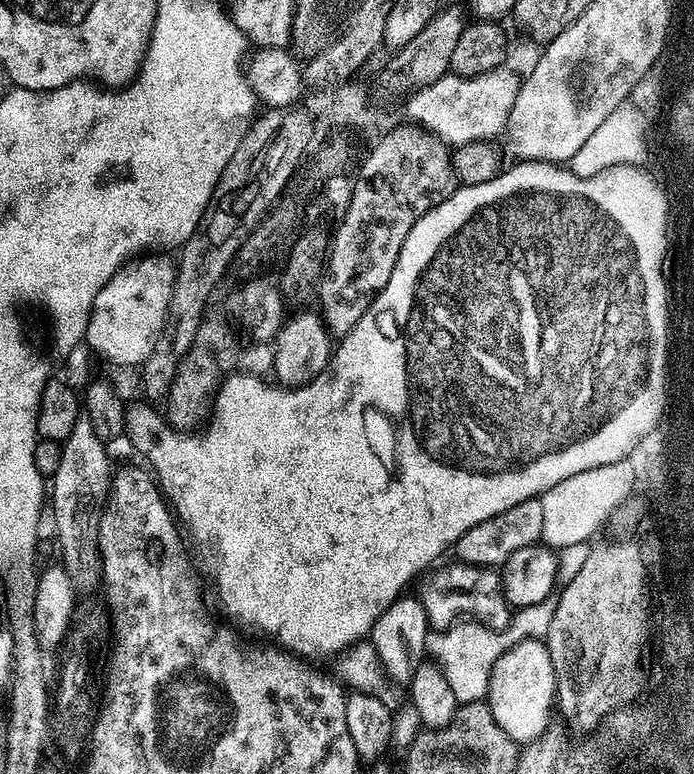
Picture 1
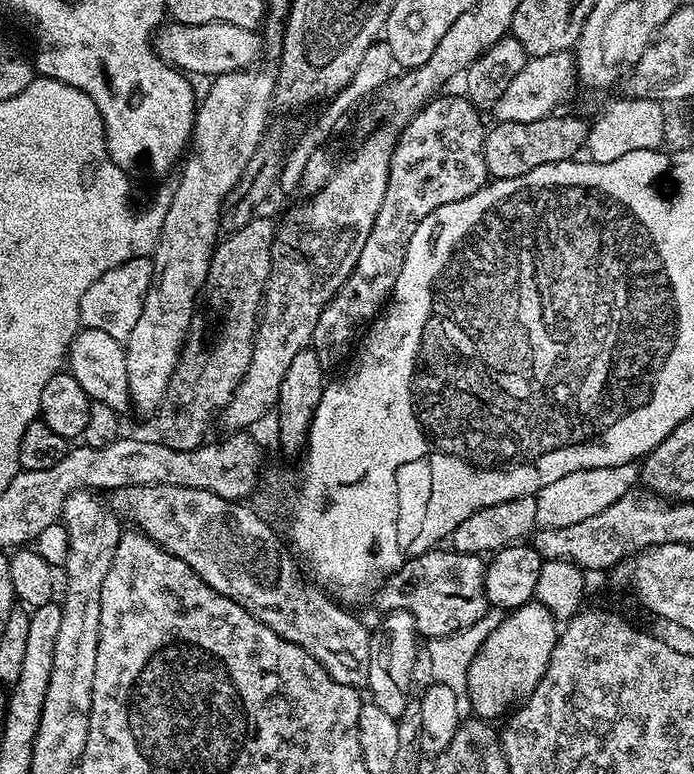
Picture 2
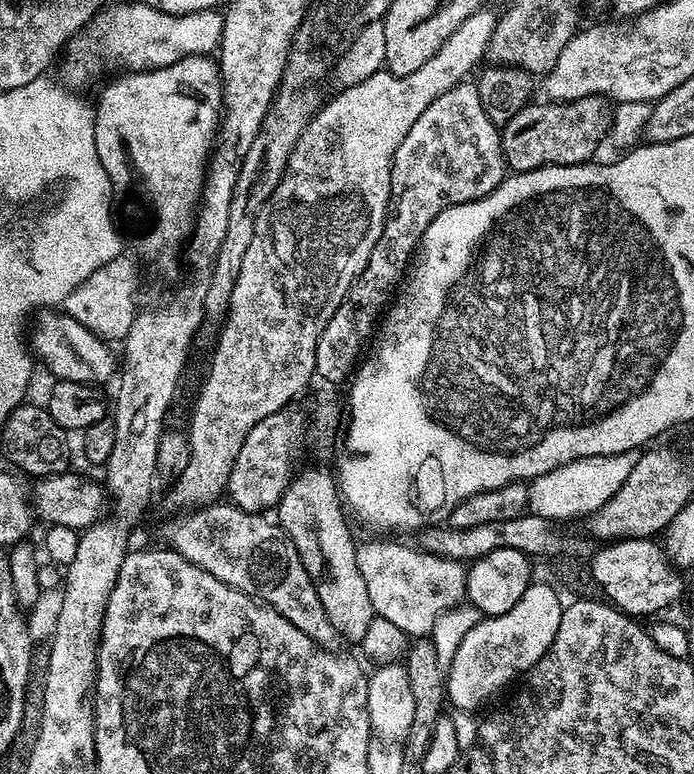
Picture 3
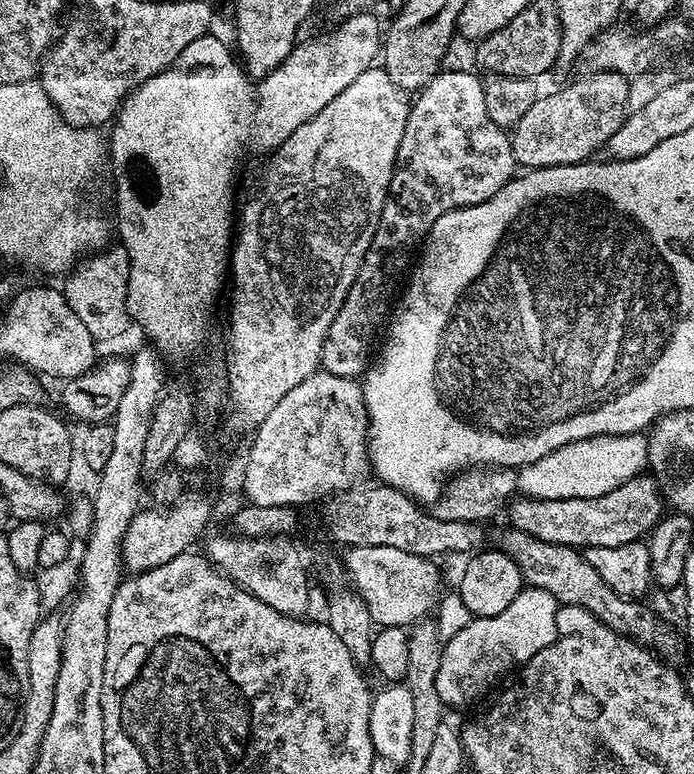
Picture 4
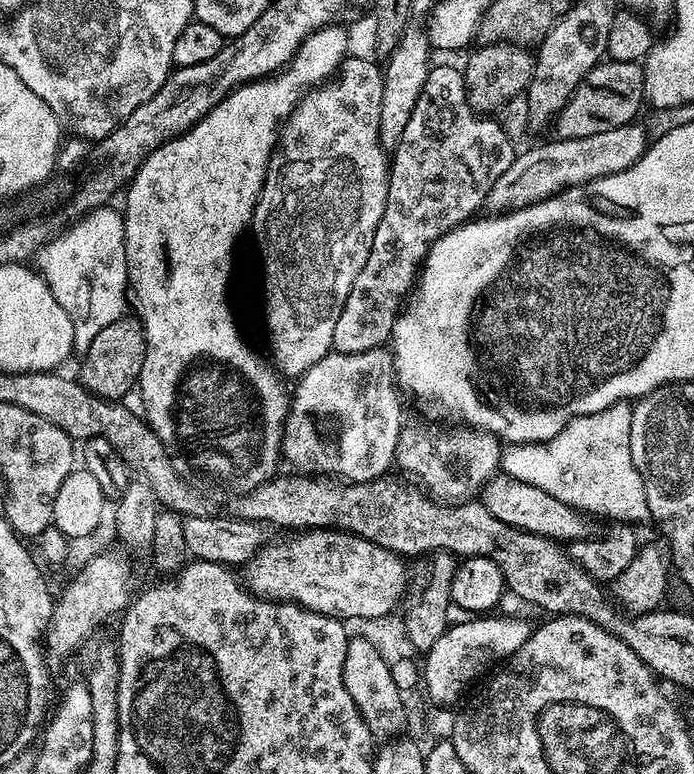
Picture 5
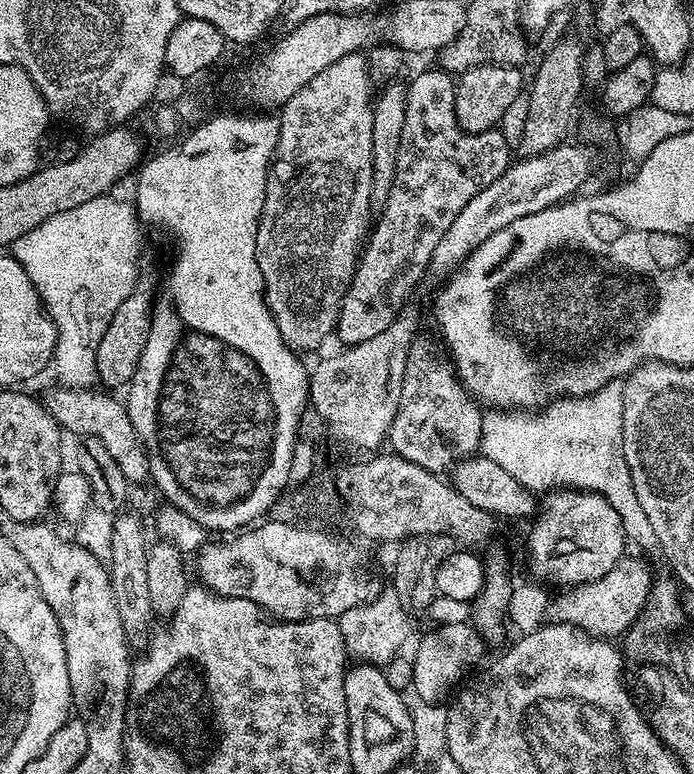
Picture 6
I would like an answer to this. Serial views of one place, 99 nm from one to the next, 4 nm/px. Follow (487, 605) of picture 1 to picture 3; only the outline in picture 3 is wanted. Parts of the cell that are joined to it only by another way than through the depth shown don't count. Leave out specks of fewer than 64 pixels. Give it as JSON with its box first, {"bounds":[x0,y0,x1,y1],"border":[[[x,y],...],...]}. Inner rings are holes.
{"bounds":[356,538,468,638],"border":[[[372,538],[369,544],[361,543],[356,549],[358,570],[362,570],[362,578],[366,578],[366,590],[370,590],[370,598],[374,602],[374,610],[378,616],[386,618],[386,622],[394,622],[398,630],[402,630],[410,638],[424,638],[431,633],[434,622],[451,608],[459,608],[465,603],[468,594],[468,568],[461,561],[435,556],[419,547],[407,548],[404,544],[391,544],[388,538]]]}

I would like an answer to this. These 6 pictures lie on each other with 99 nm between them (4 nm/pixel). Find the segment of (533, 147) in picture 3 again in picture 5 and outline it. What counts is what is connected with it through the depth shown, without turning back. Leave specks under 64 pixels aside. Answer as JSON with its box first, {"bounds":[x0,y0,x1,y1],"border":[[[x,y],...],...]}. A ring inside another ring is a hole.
{"bounds":[554,60,644,140],"border":[[[604,60],[592,68],[590,74],[578,86],[578,90],[568,99],[566,106],[561,110],[554,121],[555,137],[562,140],[574,140],[601,133],[602,130],[612,129],[633,123],[641,106],[644,106],[644,76],[643,65],[637,62]]]}

